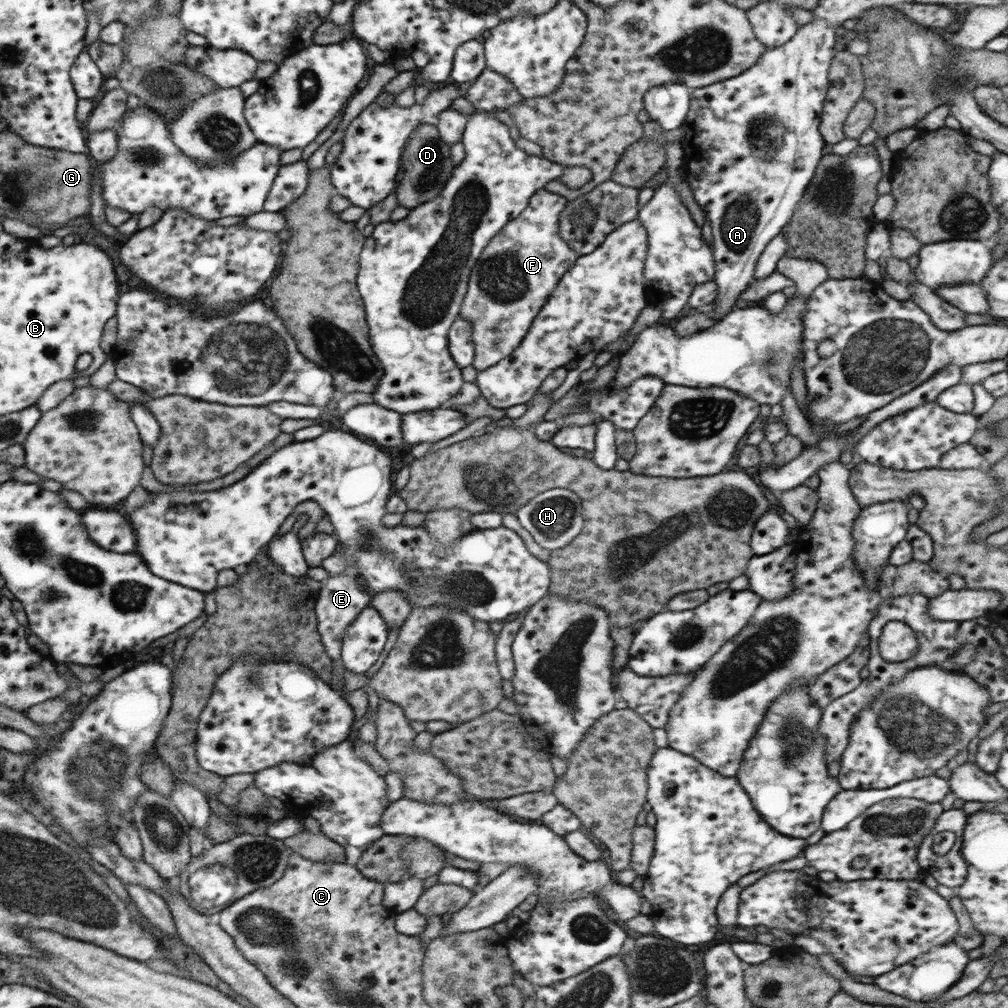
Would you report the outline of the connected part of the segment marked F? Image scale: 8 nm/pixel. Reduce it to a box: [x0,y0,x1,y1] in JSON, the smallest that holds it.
[459,188,579,372]

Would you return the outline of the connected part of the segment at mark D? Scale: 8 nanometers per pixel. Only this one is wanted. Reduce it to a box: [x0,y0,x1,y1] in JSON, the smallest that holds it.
[396,121,454,209]

